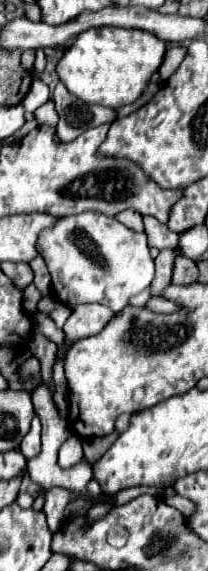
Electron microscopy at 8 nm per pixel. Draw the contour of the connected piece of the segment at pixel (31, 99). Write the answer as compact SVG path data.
M33 81L31 89L27 91L27 95L25 95L25 99L23 99L23 103L25 103L25 111L33 113L33 111L39 109L41 105L45 105L45 103L49 101L49 97L51 97L49 87L47 87L43 81Z

